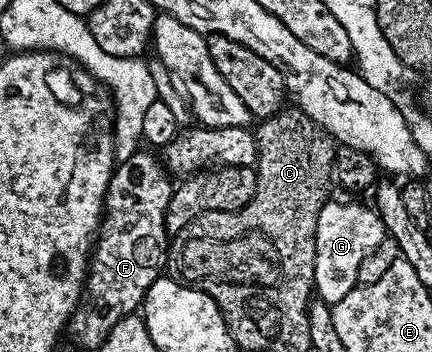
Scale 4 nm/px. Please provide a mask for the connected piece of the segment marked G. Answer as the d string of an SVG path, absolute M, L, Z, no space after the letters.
M326 200L316 223L316 273L313 280L318 298L332 306L339 303L347 291L357 288L359 265L386 237L385 227L376 208Z

